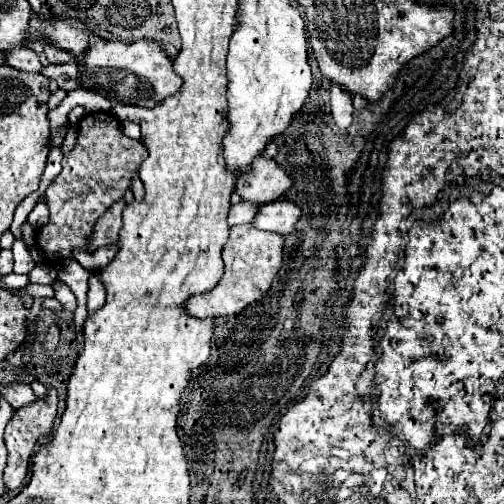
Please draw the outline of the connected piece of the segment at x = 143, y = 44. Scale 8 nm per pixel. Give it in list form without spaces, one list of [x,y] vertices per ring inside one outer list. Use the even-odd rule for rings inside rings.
[[[96,38],[84,56],[84,64],[78,64],[80,80],[90,92],[98,92],[112,102],[158,106],[164,98],[176,94],[182,86],[182,78],[174,72],[172,58],[154,40],[138,40],[134,44]]]

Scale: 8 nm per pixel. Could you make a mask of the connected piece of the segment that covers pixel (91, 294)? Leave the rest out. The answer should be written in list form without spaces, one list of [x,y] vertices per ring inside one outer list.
[[[91,273],[88,280],[87,310],[92,313],[102,307],[106,301],[106,290],[99,273]]]

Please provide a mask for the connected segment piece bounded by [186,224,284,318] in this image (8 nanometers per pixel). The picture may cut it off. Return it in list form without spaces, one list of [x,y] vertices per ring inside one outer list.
[[[252,224],[232,226],[230,238],[226,242],[226,256],[224,256],[224,276],[222,280],[206,294],[196,294],[186,302],[188,314],[196,318],[218,318],[236,314],[248,304],[260,300],[272,286],[272,280],[276,278],[278,270],[284,262],[284,236],[276,232],[264,232],[254,230]]]

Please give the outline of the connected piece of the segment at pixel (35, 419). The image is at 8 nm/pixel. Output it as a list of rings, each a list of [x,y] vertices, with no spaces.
[[[48,388],[48,392],[50,394],[48,394],[46,400],[38,400],[30,406],[24,406],[24,408],[16,410],[12,420],[6,426],[4,440],[6,440],[6,448],[8,448],[8,464],[4,468],[4,484],[10,490],[22,486],[22,482],[26,478],[26,472],[28,472],[28,466],[32,462],[32,454],[36,454],[36,446],[40,446],[40,442],[44,442],[52,432],[52,426],[54,426],[54,420],[56,420],[58,398],[56,398],[54,388]]]

